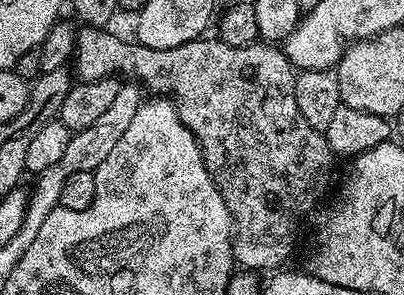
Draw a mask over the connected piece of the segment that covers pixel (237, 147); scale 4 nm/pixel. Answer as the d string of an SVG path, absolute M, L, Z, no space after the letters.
M89 26L77 29L72 57L73 75L83 84L109 76L122 77L137 82L147 93L162 98L172 97L180 118L198 140L206 168L218 183L230 217L234 220L235 261L243 269L258 274L281 269L285 265L282 263L294 252L302 219L325 198L336 163L325 135L308 126L308 122L304 122L304 114L300 114L300 106L296 106L296 69L286 57L285 51L270 42L259 42L252 46L228 46L217 38L199 38L184 42L184 46L156 50L133 39L121 40L106 31L110 30Z

